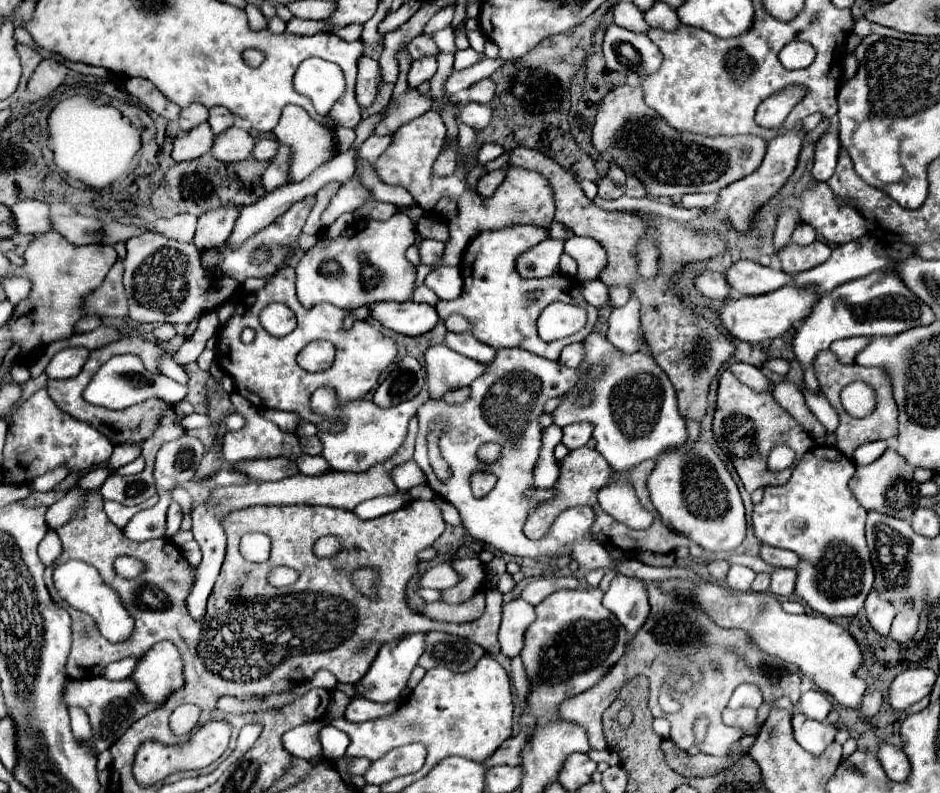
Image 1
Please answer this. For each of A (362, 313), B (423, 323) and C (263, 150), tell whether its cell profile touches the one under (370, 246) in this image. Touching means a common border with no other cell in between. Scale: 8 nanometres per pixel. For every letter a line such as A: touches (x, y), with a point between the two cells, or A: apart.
A: touches (358, 307)
B: touches (390, 300)
C: apart

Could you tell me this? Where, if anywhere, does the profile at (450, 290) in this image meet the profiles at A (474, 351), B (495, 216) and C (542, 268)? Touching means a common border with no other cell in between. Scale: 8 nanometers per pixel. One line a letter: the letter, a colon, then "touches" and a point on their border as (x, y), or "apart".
A: apart
B: touches (449, 265)
C: apart

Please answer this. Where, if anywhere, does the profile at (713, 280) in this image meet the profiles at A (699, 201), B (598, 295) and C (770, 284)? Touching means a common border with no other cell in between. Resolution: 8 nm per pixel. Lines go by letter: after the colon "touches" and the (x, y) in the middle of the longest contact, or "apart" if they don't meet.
A: apart
B: apart
C: touches (727, 283)

